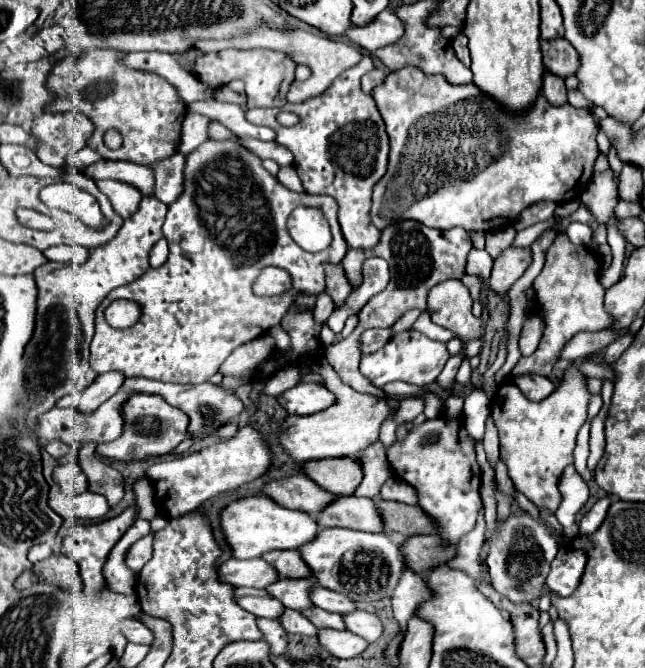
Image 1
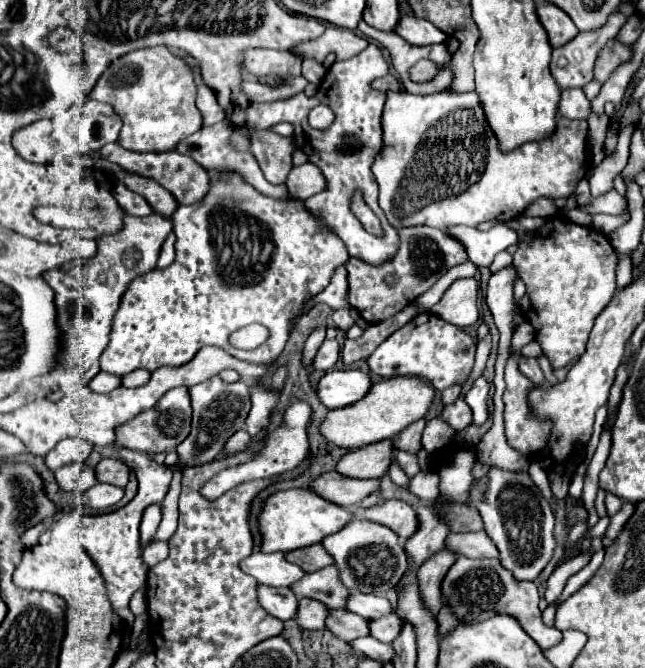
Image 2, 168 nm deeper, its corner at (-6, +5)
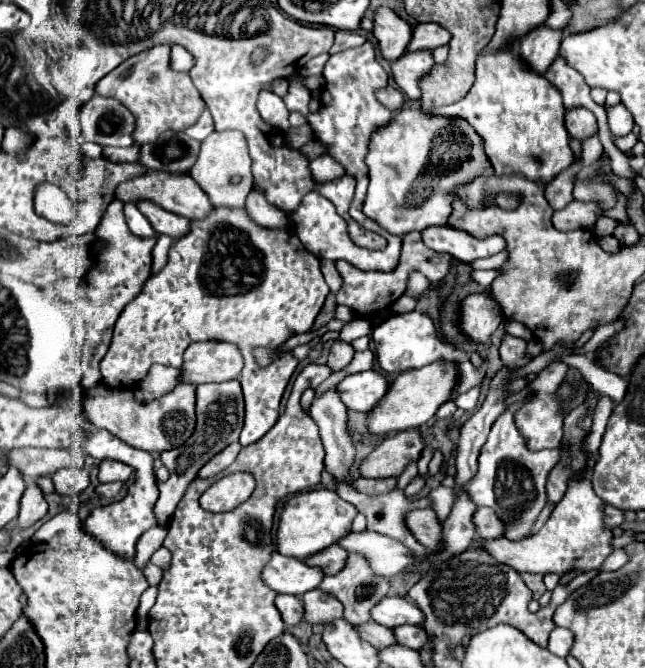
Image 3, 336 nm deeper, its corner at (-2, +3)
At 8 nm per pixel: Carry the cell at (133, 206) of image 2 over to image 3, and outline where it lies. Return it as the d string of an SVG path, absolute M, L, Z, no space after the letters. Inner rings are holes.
M124 204L124 216L128 222L128 228L138 234L138 236L152 236L156 234L154 228L150 226L150 222L140 214L140 210L134 204Z

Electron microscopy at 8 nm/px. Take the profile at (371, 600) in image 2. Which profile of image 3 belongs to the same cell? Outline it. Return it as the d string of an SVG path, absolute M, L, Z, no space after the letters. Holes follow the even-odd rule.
M382 598L372 610L370 616L374 622L394 628L400 624L420 624L422 612L408 600L408 598Z

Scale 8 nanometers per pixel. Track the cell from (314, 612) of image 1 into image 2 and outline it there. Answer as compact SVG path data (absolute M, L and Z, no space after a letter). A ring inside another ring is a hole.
M330 610L326 628L344 642L352 642L354 638L362 638L370 634L368 620L348 610Z

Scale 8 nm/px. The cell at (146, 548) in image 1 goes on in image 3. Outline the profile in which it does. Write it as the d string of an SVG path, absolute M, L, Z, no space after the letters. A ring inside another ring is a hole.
M158 548L154 554L152 554L152 564L156 564L156 566L160 566L162 570L166 570L168 566L170 566L170 558L172 558L172 554L166 550L166 548Z

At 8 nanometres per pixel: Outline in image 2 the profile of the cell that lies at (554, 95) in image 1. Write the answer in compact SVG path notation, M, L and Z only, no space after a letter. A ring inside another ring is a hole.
M580 88L562 92L558 112L560 112L560 116L570 118L570 120L588 120L590 114L592 114L590 102L588 102L586 94Z

